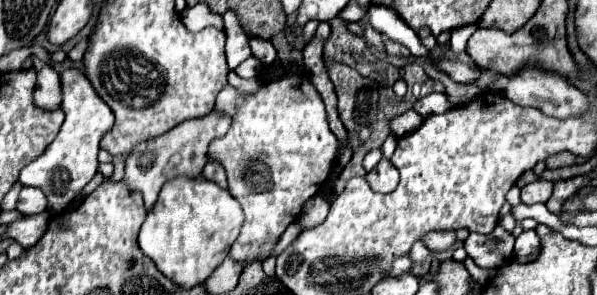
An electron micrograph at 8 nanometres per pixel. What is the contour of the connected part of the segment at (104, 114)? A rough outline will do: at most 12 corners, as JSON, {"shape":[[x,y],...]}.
{"shape":[[81,69],[61,73],[65,123],[19,175],[61,213],[97,171],[115,115]]}

